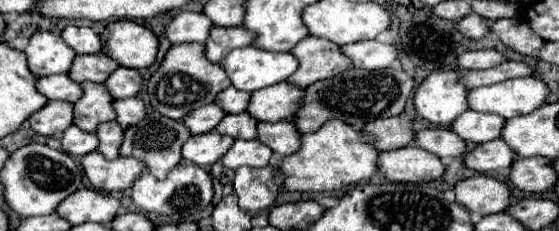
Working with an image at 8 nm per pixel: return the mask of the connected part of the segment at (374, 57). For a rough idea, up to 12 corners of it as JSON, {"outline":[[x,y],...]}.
{"outline":[[380,41],[340,47],[360,69],[386,69],[396,47]]}

